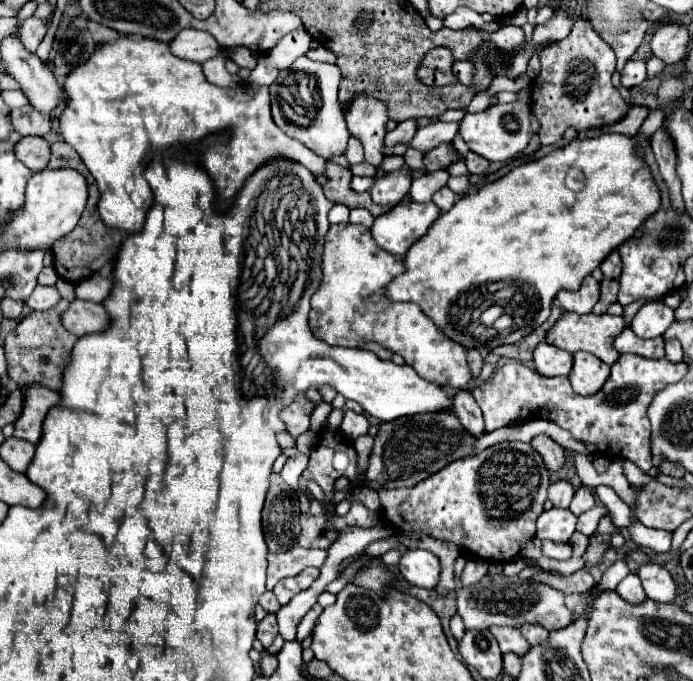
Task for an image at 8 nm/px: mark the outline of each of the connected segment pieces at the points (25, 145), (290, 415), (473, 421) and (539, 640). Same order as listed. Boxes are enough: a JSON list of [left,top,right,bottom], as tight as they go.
[[13,136,49,172],[281,394,315,438],[453,390,485,436],[517,624,549,646]]

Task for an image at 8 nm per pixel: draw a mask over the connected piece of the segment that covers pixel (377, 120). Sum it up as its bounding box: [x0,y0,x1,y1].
[343,94,389,166]

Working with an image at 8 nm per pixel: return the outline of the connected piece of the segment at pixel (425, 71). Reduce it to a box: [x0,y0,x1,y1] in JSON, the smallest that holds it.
[417,46,457,86]

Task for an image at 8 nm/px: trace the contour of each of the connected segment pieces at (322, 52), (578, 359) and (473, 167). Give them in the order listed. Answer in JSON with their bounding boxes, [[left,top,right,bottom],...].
[[307,46,337,64],[569,352,609,396],[465,152,489,174]]

